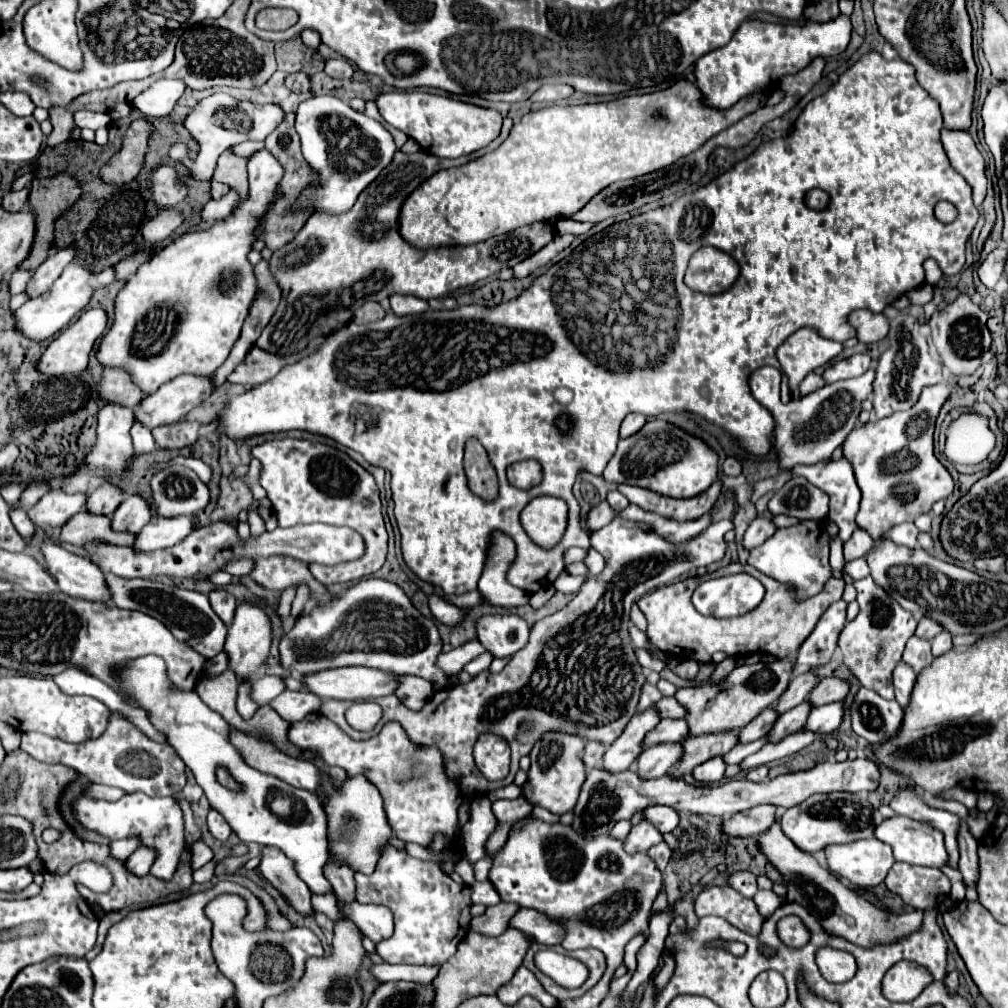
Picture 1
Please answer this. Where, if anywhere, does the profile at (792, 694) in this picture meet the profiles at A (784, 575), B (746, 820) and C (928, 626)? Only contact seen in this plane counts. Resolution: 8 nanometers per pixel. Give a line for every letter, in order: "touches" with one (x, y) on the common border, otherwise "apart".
A: apart
B: apart
C: apart

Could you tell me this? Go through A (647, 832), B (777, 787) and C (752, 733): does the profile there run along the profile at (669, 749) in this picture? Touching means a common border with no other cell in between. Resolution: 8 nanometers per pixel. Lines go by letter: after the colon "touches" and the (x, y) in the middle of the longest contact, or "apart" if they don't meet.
A: apart
B: touches (648, 778)
C: apart

